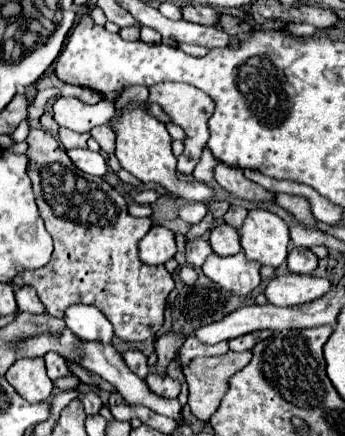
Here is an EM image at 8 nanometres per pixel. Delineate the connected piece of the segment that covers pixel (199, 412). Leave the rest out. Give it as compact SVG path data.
M229 350L223 356L215 358L195 358L189 366L183 368L187 386L189 386L189 408L195 418L209 420L211 414L219 408L223 392L227 392L227 380L247 366L251 352L233 352Z

